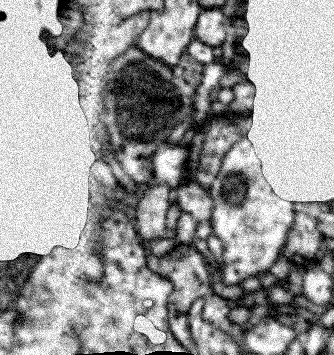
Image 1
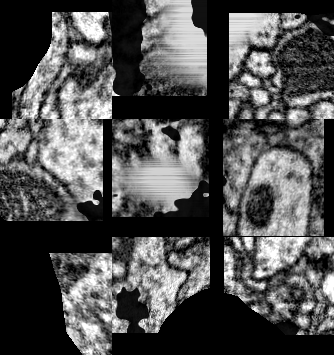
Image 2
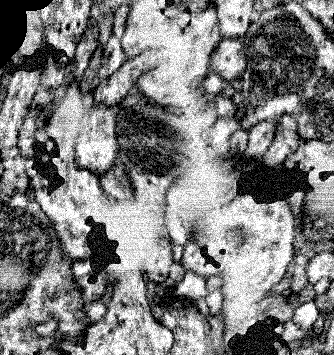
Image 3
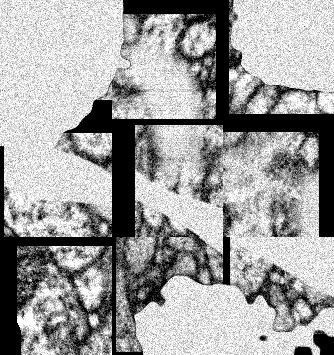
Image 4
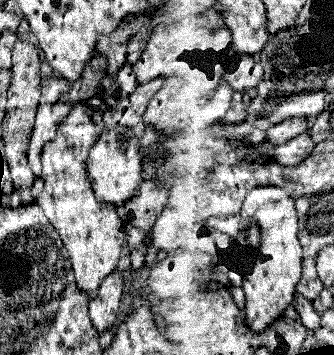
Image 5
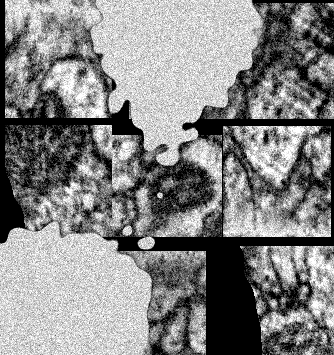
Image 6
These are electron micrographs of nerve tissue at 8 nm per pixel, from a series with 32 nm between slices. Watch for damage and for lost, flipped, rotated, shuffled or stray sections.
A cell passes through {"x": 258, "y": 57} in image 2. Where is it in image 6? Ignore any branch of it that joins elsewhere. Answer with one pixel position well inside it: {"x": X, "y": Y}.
{"x": 116, "y": 212}

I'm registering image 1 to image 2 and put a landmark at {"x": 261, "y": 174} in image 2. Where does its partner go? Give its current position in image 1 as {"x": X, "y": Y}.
{"x": 233, "y": 164}

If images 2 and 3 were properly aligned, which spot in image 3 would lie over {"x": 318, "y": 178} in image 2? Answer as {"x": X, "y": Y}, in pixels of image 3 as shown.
{"x": 299, "y": 214}

